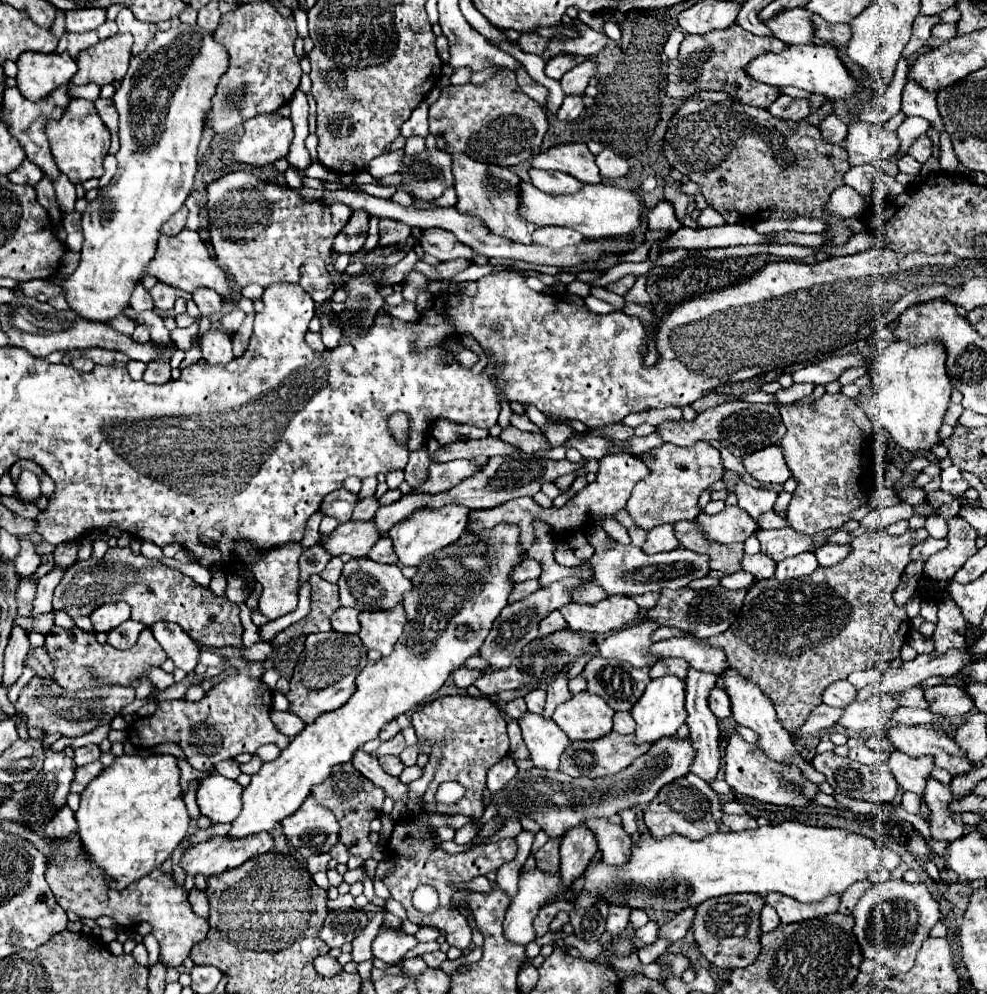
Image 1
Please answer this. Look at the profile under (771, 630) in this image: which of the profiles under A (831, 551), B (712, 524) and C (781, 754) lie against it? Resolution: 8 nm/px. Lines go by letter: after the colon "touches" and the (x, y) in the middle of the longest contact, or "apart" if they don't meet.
A: touches (837, 562)
B: apart
C: touches (764, 694)

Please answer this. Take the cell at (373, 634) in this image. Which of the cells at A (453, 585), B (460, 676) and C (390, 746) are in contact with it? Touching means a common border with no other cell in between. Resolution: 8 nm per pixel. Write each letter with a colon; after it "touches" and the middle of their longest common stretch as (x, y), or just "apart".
A: touches (403, 630)
B: apart
C: apart

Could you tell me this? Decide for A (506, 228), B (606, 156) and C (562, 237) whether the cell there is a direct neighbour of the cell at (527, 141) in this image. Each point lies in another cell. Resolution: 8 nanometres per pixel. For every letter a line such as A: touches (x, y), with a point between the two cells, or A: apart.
A: touches (481, 162)
B: apart
C: apart

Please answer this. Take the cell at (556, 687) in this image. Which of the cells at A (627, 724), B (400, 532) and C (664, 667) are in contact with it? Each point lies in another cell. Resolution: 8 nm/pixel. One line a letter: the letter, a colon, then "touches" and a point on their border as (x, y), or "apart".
A: apart
B: apart
C: apart

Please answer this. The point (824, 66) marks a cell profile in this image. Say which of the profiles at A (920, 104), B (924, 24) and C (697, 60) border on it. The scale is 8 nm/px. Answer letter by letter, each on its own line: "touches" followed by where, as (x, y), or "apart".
A: apart
B: apart
C: touches (757, 56)

